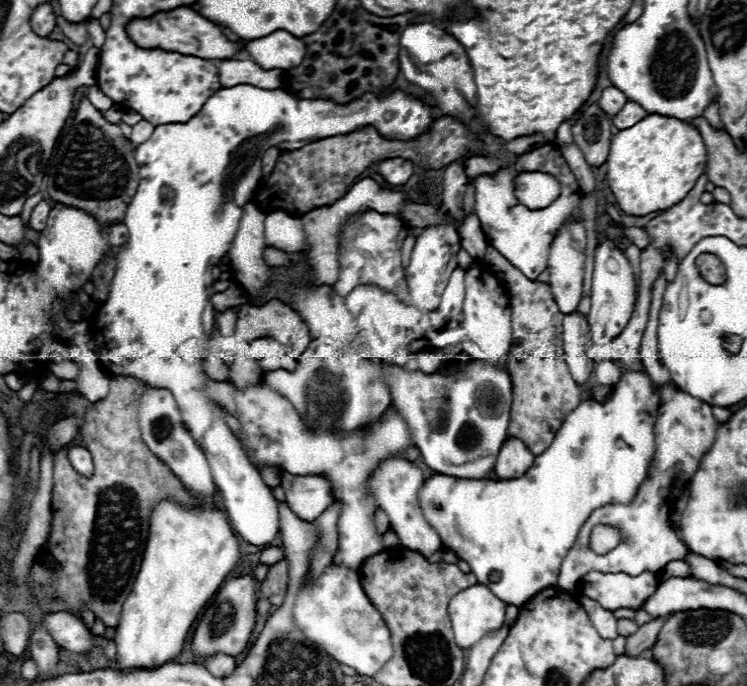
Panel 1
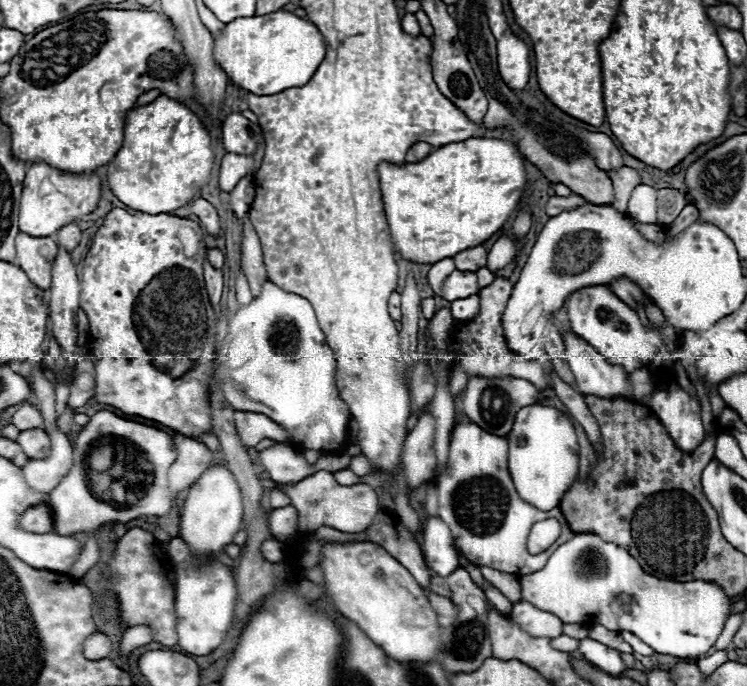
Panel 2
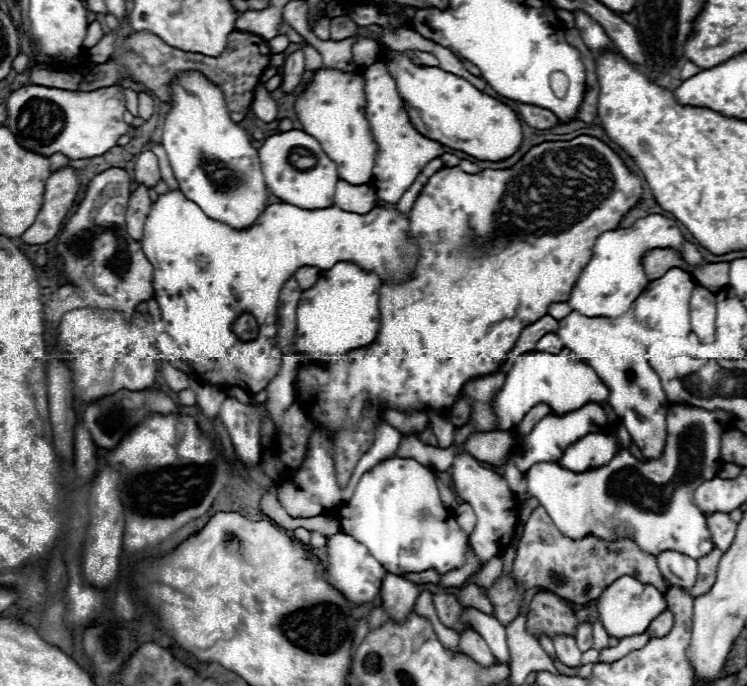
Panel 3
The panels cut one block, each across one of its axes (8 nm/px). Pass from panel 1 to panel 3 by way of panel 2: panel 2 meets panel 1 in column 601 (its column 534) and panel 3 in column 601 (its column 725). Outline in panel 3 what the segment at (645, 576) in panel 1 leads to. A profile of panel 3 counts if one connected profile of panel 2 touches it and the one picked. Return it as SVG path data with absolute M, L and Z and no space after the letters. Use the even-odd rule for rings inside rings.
M622 576L614 580L606 590L596 598L596 610L598 620L602 622L606 634L610 638L626 638L626 634L642 634L642 630L648 630L650 622L666 610L666 598L650 584L642 584L630 576Z

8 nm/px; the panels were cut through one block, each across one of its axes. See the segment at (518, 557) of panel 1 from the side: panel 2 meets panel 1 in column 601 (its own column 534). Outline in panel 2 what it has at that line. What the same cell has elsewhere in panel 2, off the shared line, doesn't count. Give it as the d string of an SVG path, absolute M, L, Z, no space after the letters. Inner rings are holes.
M544 404L524 406L514 418L508 446L508 466L518 496L544 512L558 508L564 490L568 490L578 476L578 440L568 416Z

